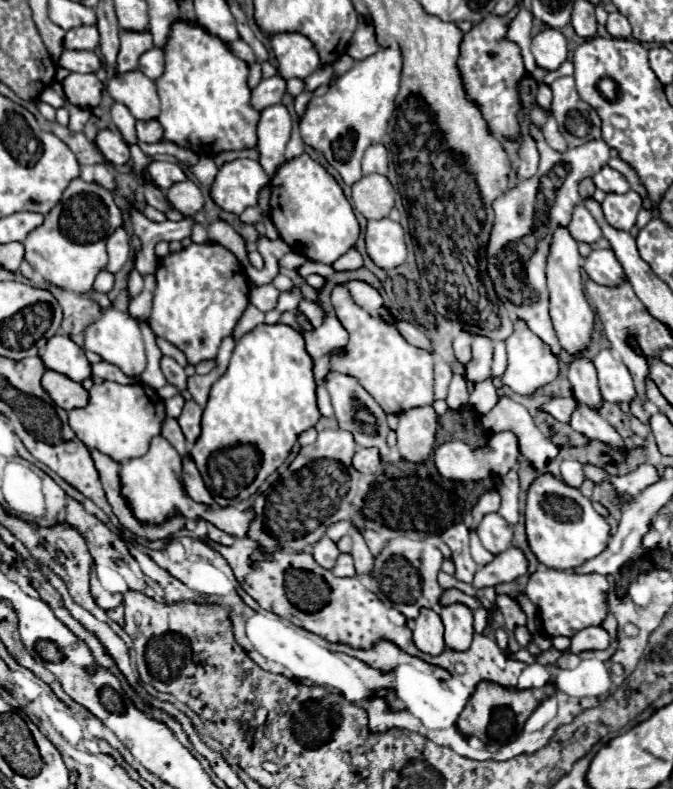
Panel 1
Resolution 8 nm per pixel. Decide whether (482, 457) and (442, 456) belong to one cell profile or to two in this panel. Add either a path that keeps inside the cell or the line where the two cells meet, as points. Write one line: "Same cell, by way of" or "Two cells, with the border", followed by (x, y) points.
Same cell, by way of (463, 464)

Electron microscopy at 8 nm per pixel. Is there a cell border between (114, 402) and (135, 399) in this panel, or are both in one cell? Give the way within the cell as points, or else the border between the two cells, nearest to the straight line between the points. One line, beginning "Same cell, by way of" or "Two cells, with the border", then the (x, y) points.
Same cell, by way of (124, 401)

